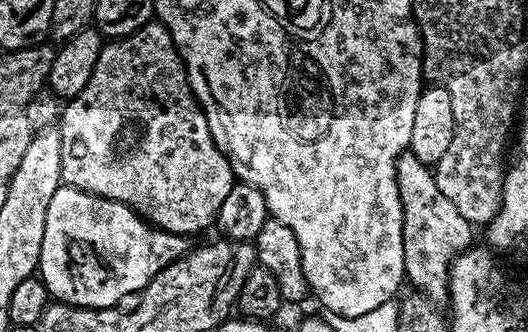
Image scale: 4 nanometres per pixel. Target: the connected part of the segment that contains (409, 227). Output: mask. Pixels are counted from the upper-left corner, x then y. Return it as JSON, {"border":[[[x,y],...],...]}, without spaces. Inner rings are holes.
{"border":[[[404,153],[399,156],[395,168],[403,209],[403,273],[406,282],[415,286],[412,288],[421,289],[432,303],[446,304],[449,299],[447,283],[451,280],[451,265],[462,251],[472,246],[473,224],[465,221],[453,201],[449,201],[449,197],[437,189],[434,170],[428,164],[417,161],[413,154]]]}

